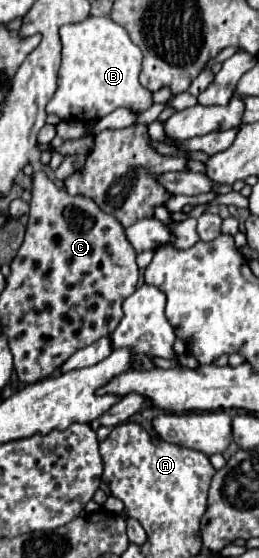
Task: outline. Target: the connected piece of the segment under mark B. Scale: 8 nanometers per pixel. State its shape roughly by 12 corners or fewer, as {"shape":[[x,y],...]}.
{"shape":[[110,16],[60,28],[66,122],[142,114],[142,52]]}

